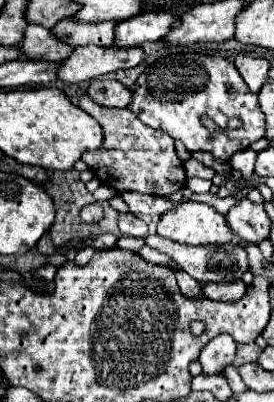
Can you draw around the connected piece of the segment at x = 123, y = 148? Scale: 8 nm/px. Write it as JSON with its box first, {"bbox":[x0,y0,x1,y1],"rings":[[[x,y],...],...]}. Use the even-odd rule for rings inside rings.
{"bbox":[79,94,185,196],"rings":[[[87,94],[81,96],[79,108],[91,114],[103,128],[101,148],[95,152],[85,152],[81,158],[99,180],[105,180],[101,184],[111,186],[117,192],[135,190],[141,194],[155,194],[155,196],[167,196],[185,186],[183,162],[175,154],[173,138],[169,138],[169,134],[141,124],[127,108],[97,106],[97,102],[87,98]]]}

